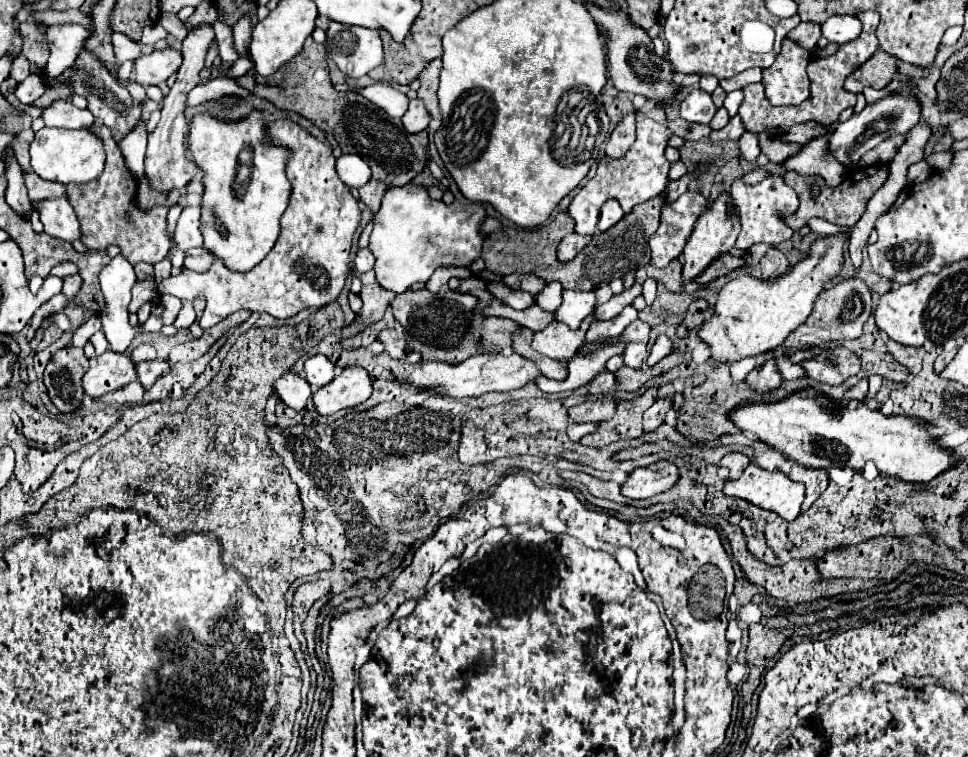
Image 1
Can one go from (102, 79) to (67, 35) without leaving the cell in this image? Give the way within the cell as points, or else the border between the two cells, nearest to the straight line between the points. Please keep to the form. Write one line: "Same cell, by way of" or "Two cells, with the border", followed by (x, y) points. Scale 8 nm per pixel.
Two cells, with the border (48, 81), (58, 77), (65, 69), (71, 67), (79, 56), (80, 50), (85, 47)

